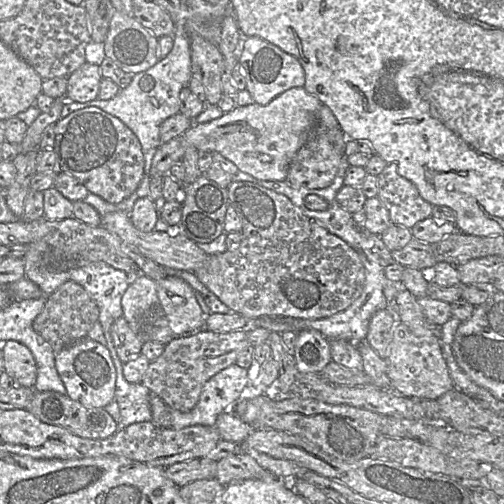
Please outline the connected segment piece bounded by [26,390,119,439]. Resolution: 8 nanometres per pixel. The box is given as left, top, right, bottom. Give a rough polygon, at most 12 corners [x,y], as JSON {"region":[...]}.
{"region":[[34,390],[26,410],[83,438],[119,429],[105,408]]}

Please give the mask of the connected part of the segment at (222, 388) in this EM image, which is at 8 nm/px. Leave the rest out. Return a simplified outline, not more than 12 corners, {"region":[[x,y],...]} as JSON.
{"region":[[234,363],[205,383],[191,411],[170,410],[171,428],[214,426],[252,392],[253,367]]}

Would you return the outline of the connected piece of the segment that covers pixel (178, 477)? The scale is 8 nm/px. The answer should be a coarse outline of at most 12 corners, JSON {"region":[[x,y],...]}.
{"region":[[206,457],[165,468],[179,488],[215,479],[217,462]]}

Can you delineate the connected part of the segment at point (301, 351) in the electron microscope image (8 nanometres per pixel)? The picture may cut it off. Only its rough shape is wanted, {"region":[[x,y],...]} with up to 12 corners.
{"region":[[316,329],[297,332],[300,373],[320,374],[332,361],[330,341]]}

